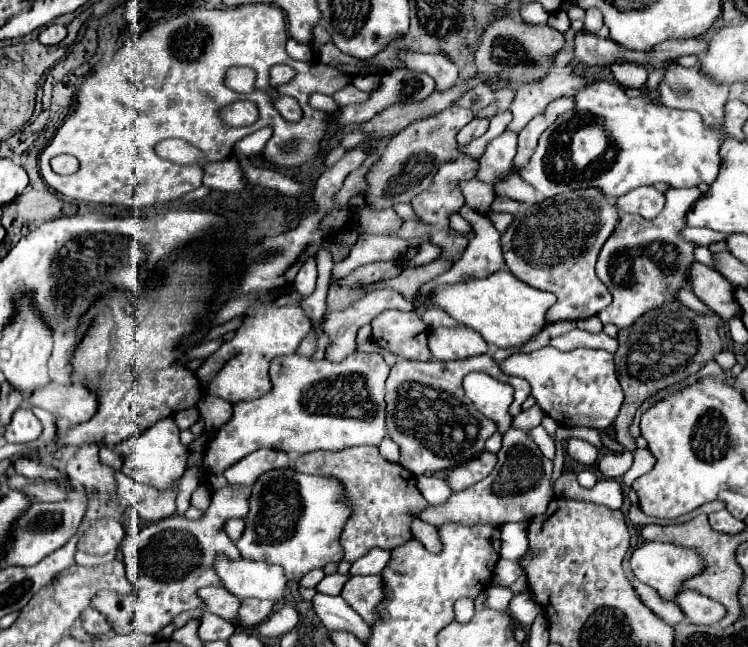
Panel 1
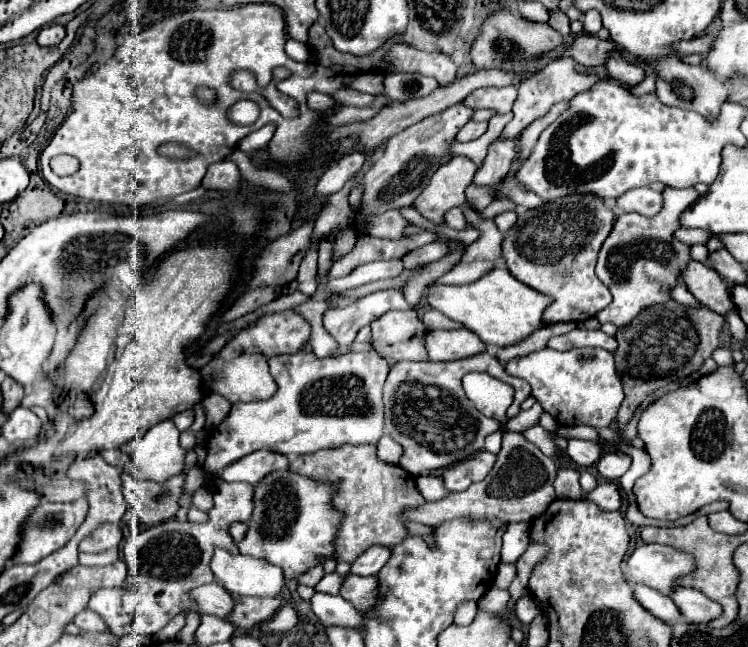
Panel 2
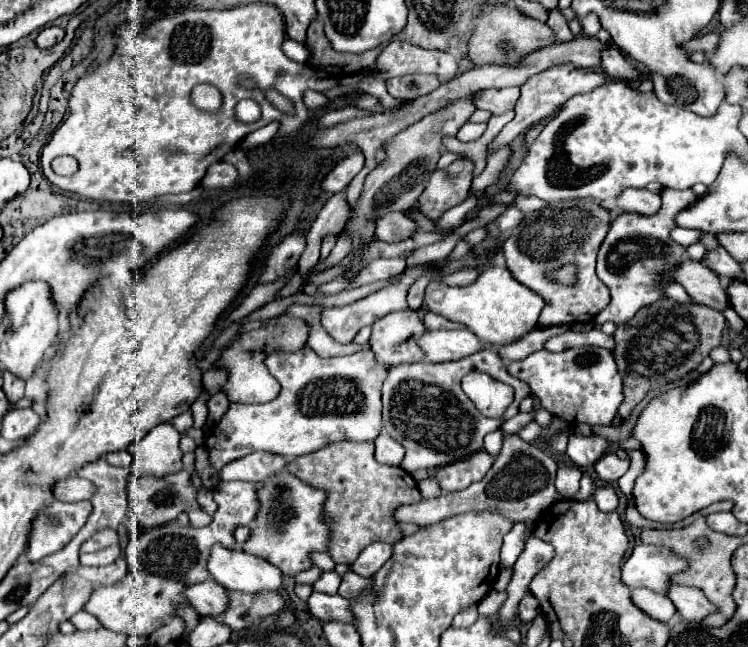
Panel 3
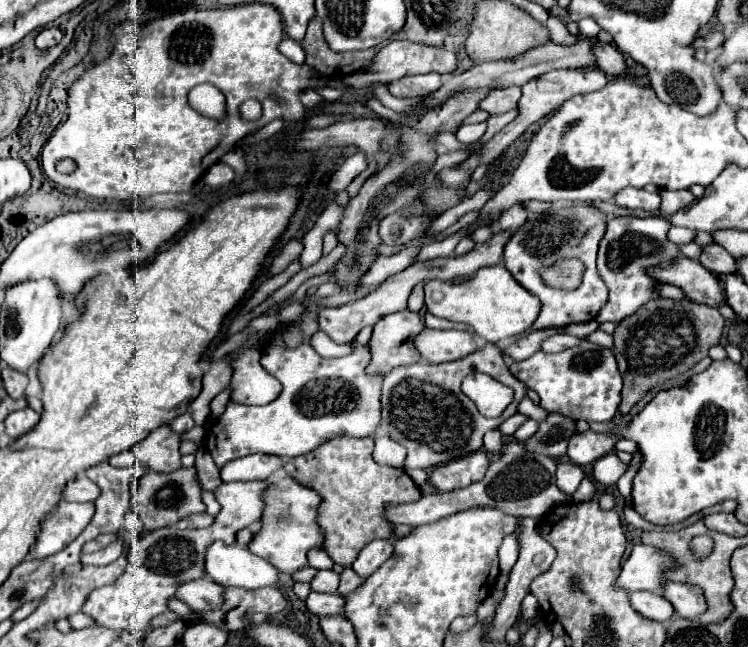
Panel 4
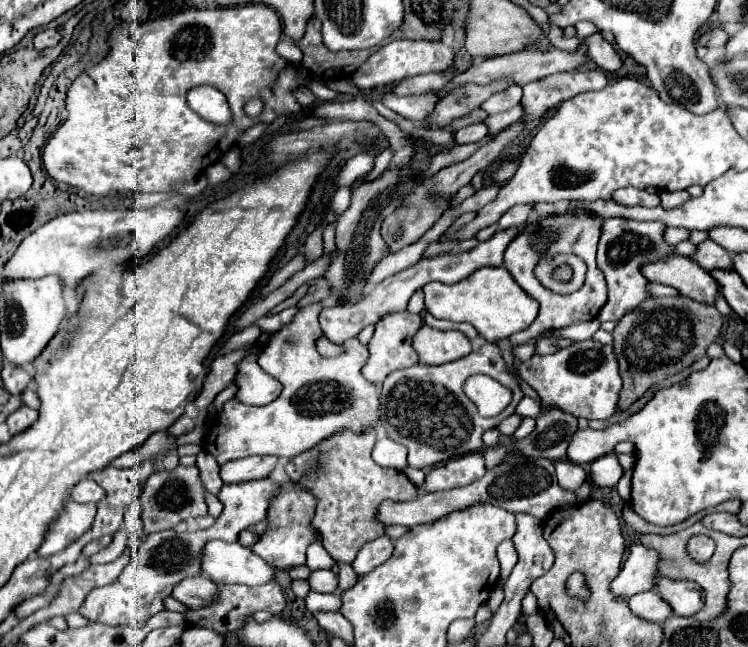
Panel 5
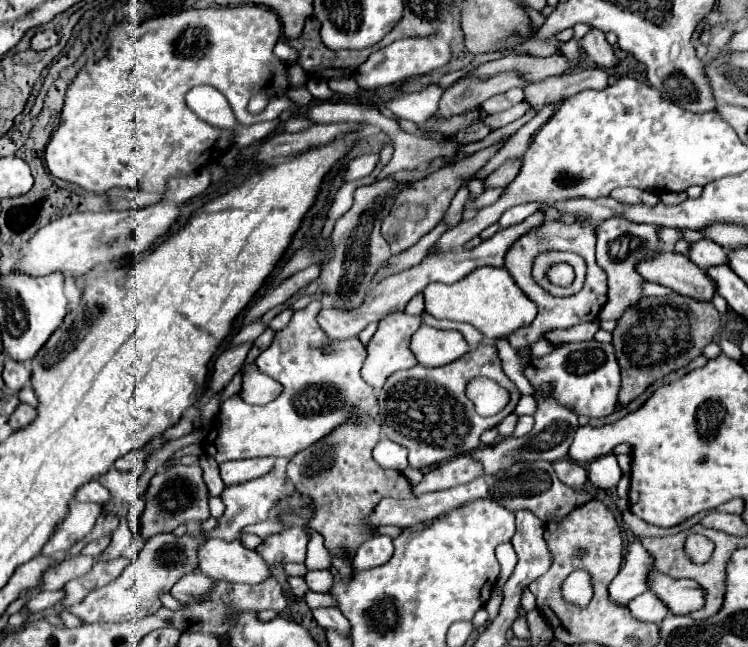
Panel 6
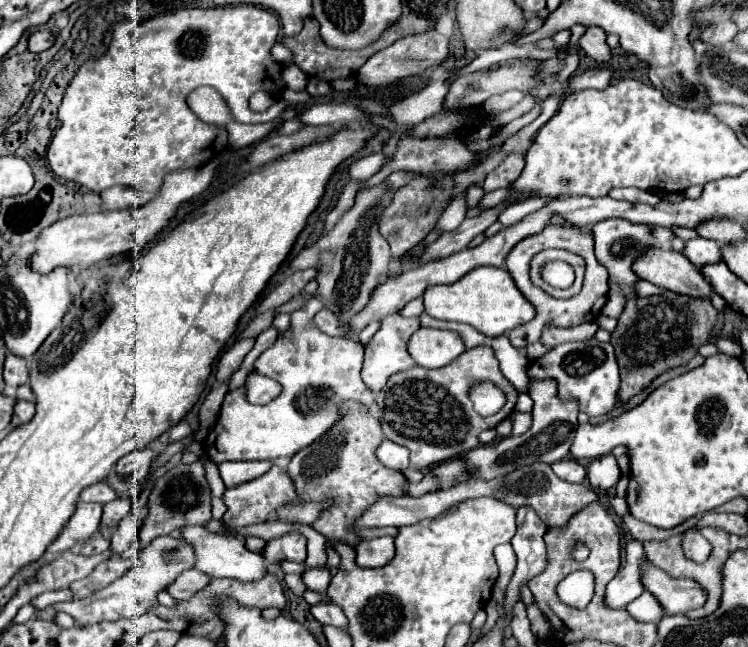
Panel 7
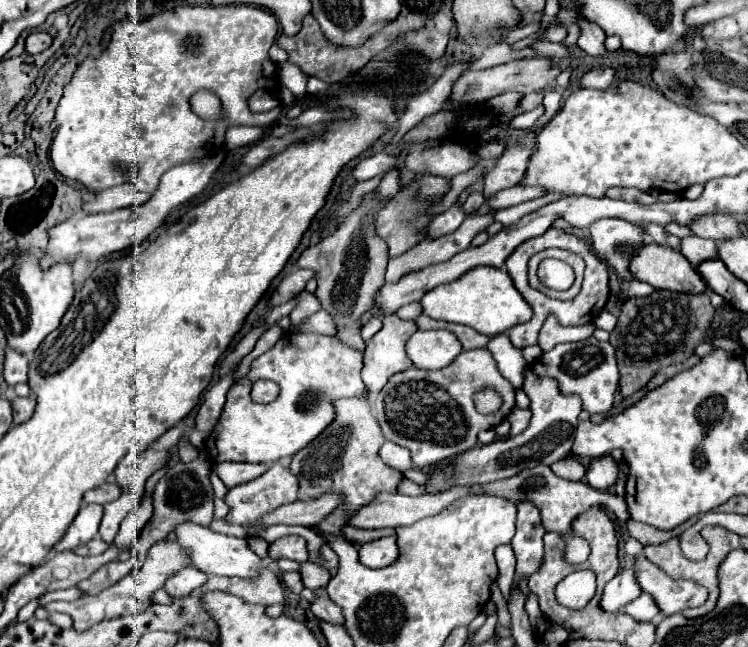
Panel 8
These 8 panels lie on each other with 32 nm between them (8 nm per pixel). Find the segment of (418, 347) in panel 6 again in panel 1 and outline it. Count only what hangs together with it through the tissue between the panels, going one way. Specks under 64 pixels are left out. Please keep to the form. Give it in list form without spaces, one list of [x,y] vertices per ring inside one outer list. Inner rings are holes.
[[[468,326],[436,328],[428,336],[428,346],[436,360],[458,360],[488,354],[486,340]]]

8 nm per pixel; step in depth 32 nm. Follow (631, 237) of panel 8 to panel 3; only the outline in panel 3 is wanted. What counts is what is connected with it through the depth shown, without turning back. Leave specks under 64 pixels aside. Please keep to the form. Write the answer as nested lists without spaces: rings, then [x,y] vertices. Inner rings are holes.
[[[664,188],[662,190],[662,208],[656,216],[640,216],[640,214],[620,214],[618,218],[612,220],[612,226],[610,226],[610,232],[608,236],[604,238],[604,244],[600,246],[600,252],[598,252],[598,266],[596,266],[596,272],[598,272],[598,278],[610,288],[610,294],[612,294],[612,300],[610,304],[596,316],[596,322],[598,324],[604,324],[604,322],[614,322],[616,326],[620,324],[626,324],[640,308],[648,306],[648,304],[654,304],[654,302],[660,302],[664,296],[664,292],[660,292],[660,272],[664,270],[664,278],[668,280],[666,274],[670,274],[672,270],[676,270],[680,266],[680,262],[686,260],[686,252],[684,252],[684,246],[680,246],[678,242],[674,242],[670,238],[670,230],[676,228],[676,214],[684,208],[688,208],[698,196],[694,194],[692,188],[688,190],[672,190],[672,188]]]

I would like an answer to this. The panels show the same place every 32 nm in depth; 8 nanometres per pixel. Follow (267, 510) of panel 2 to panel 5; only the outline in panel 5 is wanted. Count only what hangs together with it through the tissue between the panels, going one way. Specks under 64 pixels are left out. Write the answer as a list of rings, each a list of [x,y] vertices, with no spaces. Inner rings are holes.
[[[290,480],[278,482],[280,490],[272,496],[268,506],[268,528],[264,534],[258,536],[258,542],[250,548],[254,554],[262,556],[268,564],[280,570],[290,570],[294,566],[306,564],[306,548],[318,538],[318,532],[312,526],[314,510],[316,510],[316,498],[312,492],[296,486]]]

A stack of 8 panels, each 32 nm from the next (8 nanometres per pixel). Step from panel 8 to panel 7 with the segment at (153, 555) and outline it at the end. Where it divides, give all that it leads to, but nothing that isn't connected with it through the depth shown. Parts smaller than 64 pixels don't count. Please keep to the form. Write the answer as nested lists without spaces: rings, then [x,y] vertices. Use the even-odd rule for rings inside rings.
[[[158,536],[154,538],[144,550],[140,550],[134,566],[108,584],[106,588],[86,596],[84,600],[74,600],[74,602],[60,602],[54,604],[52,608],[58,612],[68,612],[70,616],[76,618],[78,626],[88,626],[96,624],[102,620],[120,620],[120,618],[138,618],[146,614],[150,608],[158,606],[156,594],[160,590],[166,590],[184,570],[194,568],[196,558],[194,558],[194,548],[188,544],[184,538],[172,538],[172,536]]]

